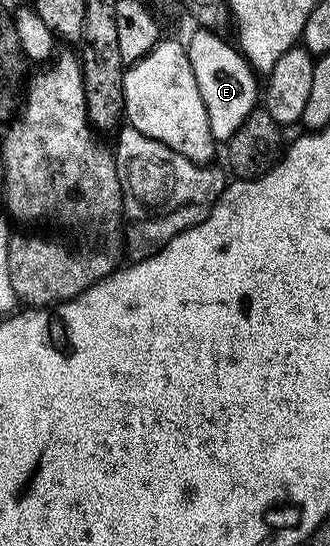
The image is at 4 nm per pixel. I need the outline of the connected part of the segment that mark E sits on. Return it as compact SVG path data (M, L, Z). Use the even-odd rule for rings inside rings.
M197 28L194 31L194 34L187 38L191 72L195 72L195 84L199 88L199 96L203 96L203 108L207 108L207 120L211 124L213 137L218 143L224 144L228 138L238 137L243 120L247 120L252 110L258 109L259 78L244 54L230 39L229 43L227 39L220 38L221 34L216 29Z

